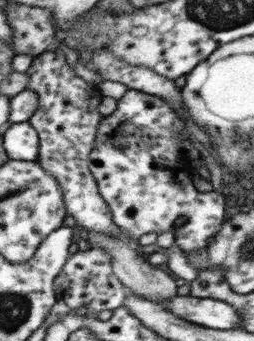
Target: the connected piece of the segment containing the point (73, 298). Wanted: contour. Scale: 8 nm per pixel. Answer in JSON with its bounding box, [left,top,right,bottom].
[53,248,130,316]

